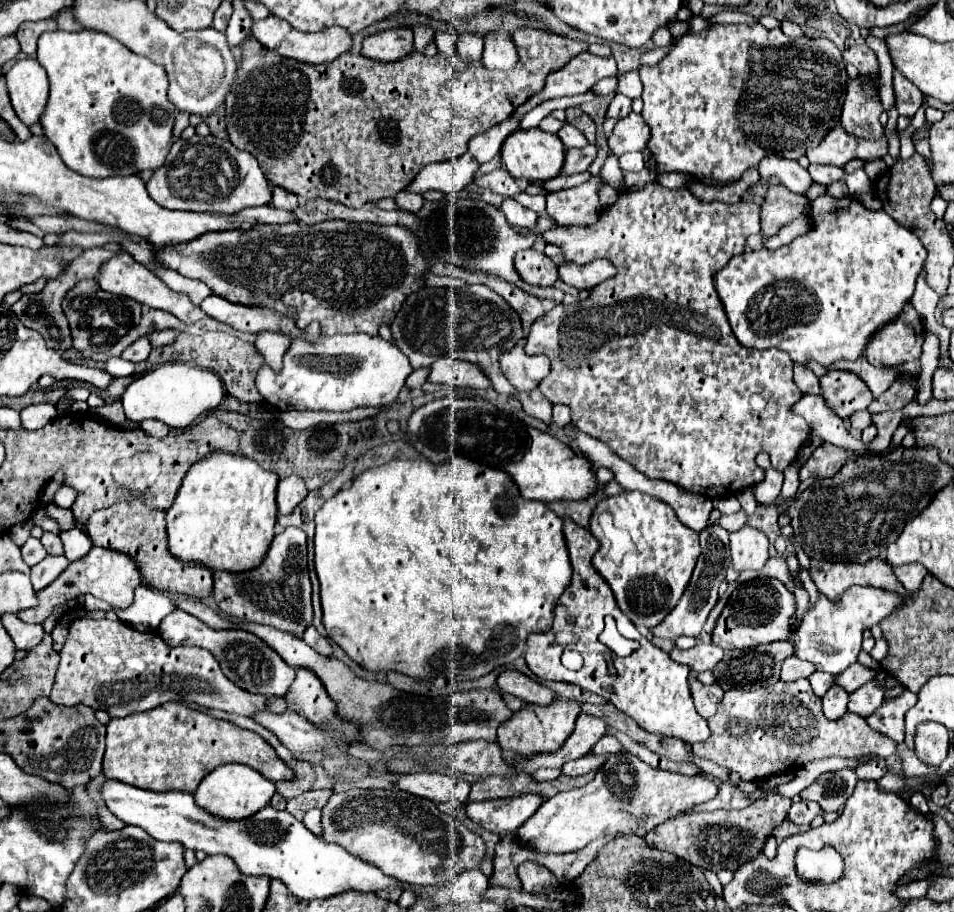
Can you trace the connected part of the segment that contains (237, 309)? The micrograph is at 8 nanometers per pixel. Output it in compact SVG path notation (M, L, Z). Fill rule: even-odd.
M215 294L201 302L201 310L209 318L223 322L239 332L259 334L263 330L269 330L269 332L285 332L291 338L295 338L299 332L293 320L275 316L275 312L269 312L267 308L245 308L241 304L225 302L223 298L217 298Z

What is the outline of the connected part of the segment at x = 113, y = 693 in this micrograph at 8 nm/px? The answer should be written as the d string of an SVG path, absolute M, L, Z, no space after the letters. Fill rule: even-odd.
M77 618L69 628L59 658L61 662L49 698L61 706L85 704L93 710L107 710L113 718L153 710L177 700L189 700L239 716L253 716L269 706L267 696L245 692L227 680L209 650L189 646L169 648L157 632L139 632L121 620Z

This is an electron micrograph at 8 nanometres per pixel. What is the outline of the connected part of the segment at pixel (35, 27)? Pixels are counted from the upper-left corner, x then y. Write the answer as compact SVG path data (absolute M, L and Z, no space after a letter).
M41 20L41 22L25 22L17 30L17 40L21 44L21 52L27 56L33 56L37 50L37 38L47 32L47 30L57 30L55 20Z

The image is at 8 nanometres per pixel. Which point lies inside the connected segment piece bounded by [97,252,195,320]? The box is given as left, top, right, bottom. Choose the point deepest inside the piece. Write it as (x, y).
(121, 275)

